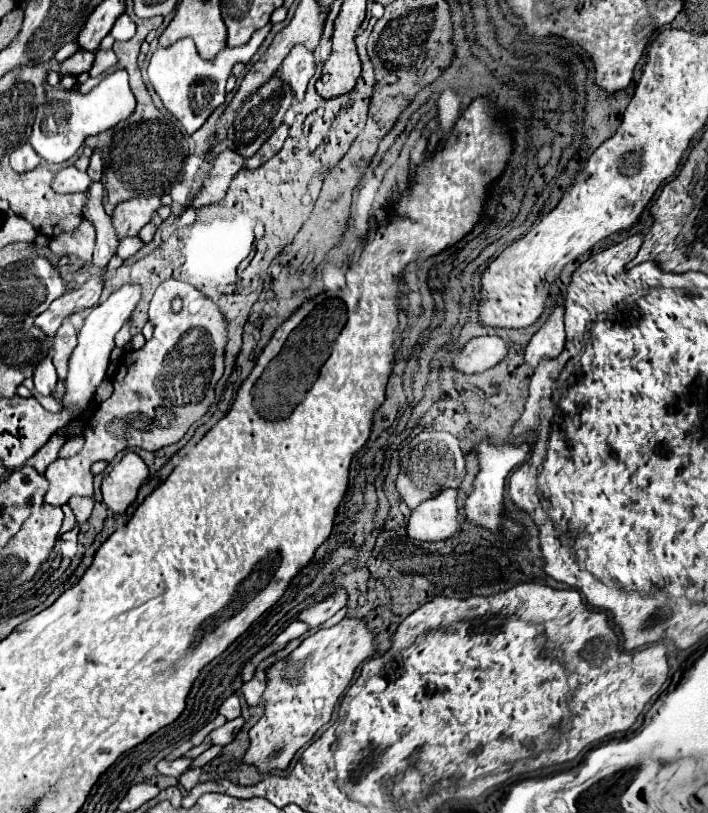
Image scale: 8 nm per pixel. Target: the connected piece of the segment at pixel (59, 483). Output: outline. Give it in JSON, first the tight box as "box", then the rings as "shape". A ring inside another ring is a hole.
{"box":[43,278,227,506],"shape":[[[169,278],[153,290],[151,304],[147,306],[148,321],[153,324],[153,338],[143,348],[125,354],[113,376],[113,396],[101,402],[89,420],[83,434],[83,450],[73,458],[55,460],[47,466],[49,490],[43,496],[45,504],[63,506],[73,496],[93,498],[93,462],[113,460],[117,452],[127,448],[159,450],[175,444],[209,410],[215,398],[215,384],[223,376],[223,350],[227,342],[225,318],[221,318],[219,308],[207,296],[201,296],[197,288]],[[173,298],[183,302],[177,313],[172,311]]]}

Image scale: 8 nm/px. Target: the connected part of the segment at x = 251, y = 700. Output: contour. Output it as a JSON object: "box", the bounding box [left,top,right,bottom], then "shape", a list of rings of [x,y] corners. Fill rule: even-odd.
{"box":[241,660,269,706],"shape":[[[263,660],[263,662],[257,666],[255,676],[241,686],[241,692],[243,692],[243,696],[245,696],[245,700],[247,700],[249,706],[257,706],[259,700],[261,700],[261,692],[265,690],[265,666],[267,666],[267,664],[269,664],[269,662]]]}

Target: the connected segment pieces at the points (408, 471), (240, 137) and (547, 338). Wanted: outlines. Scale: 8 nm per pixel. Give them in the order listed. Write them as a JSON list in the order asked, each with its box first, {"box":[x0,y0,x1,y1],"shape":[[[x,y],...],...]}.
[{"box":[397,432,465,510],"shape":[[[421,432],[399,452],[401,472],[397,476],[397,490],[405,504],[413,510],[421,502],[439,496],[447,488],[459,488],[465,476],[465,458],[459,448],[459,440],[449,432]]]},{"box":[227,76,293,158],"shape":[[[277,76],[273,80],[269,80],[267,84],[263,84],[255,92],[255,96],[251,96],[243,104],[233,126],[229,128],[229,134],[227,134],[229,148],[233,148],[235,152],[241,152],[243,158],[253,156],[263,146],[263,142],[271,136],[271,132],[283,122],[283,114],[289,110],[291,104],[293,104],[293,92],[289,92],[289,88],[285,88],[285,84],[281,84],[281,80],[277,80]]]},{"box":[525,296,565,368],"shape":[[[561,296],[549,320],[539,328],[525,348],[525,364],[537,368],[543,356],[559,356],[565,346],[565,298]]]}]

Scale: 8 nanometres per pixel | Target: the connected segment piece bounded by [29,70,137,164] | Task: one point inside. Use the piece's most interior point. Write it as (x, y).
(68, 116)

